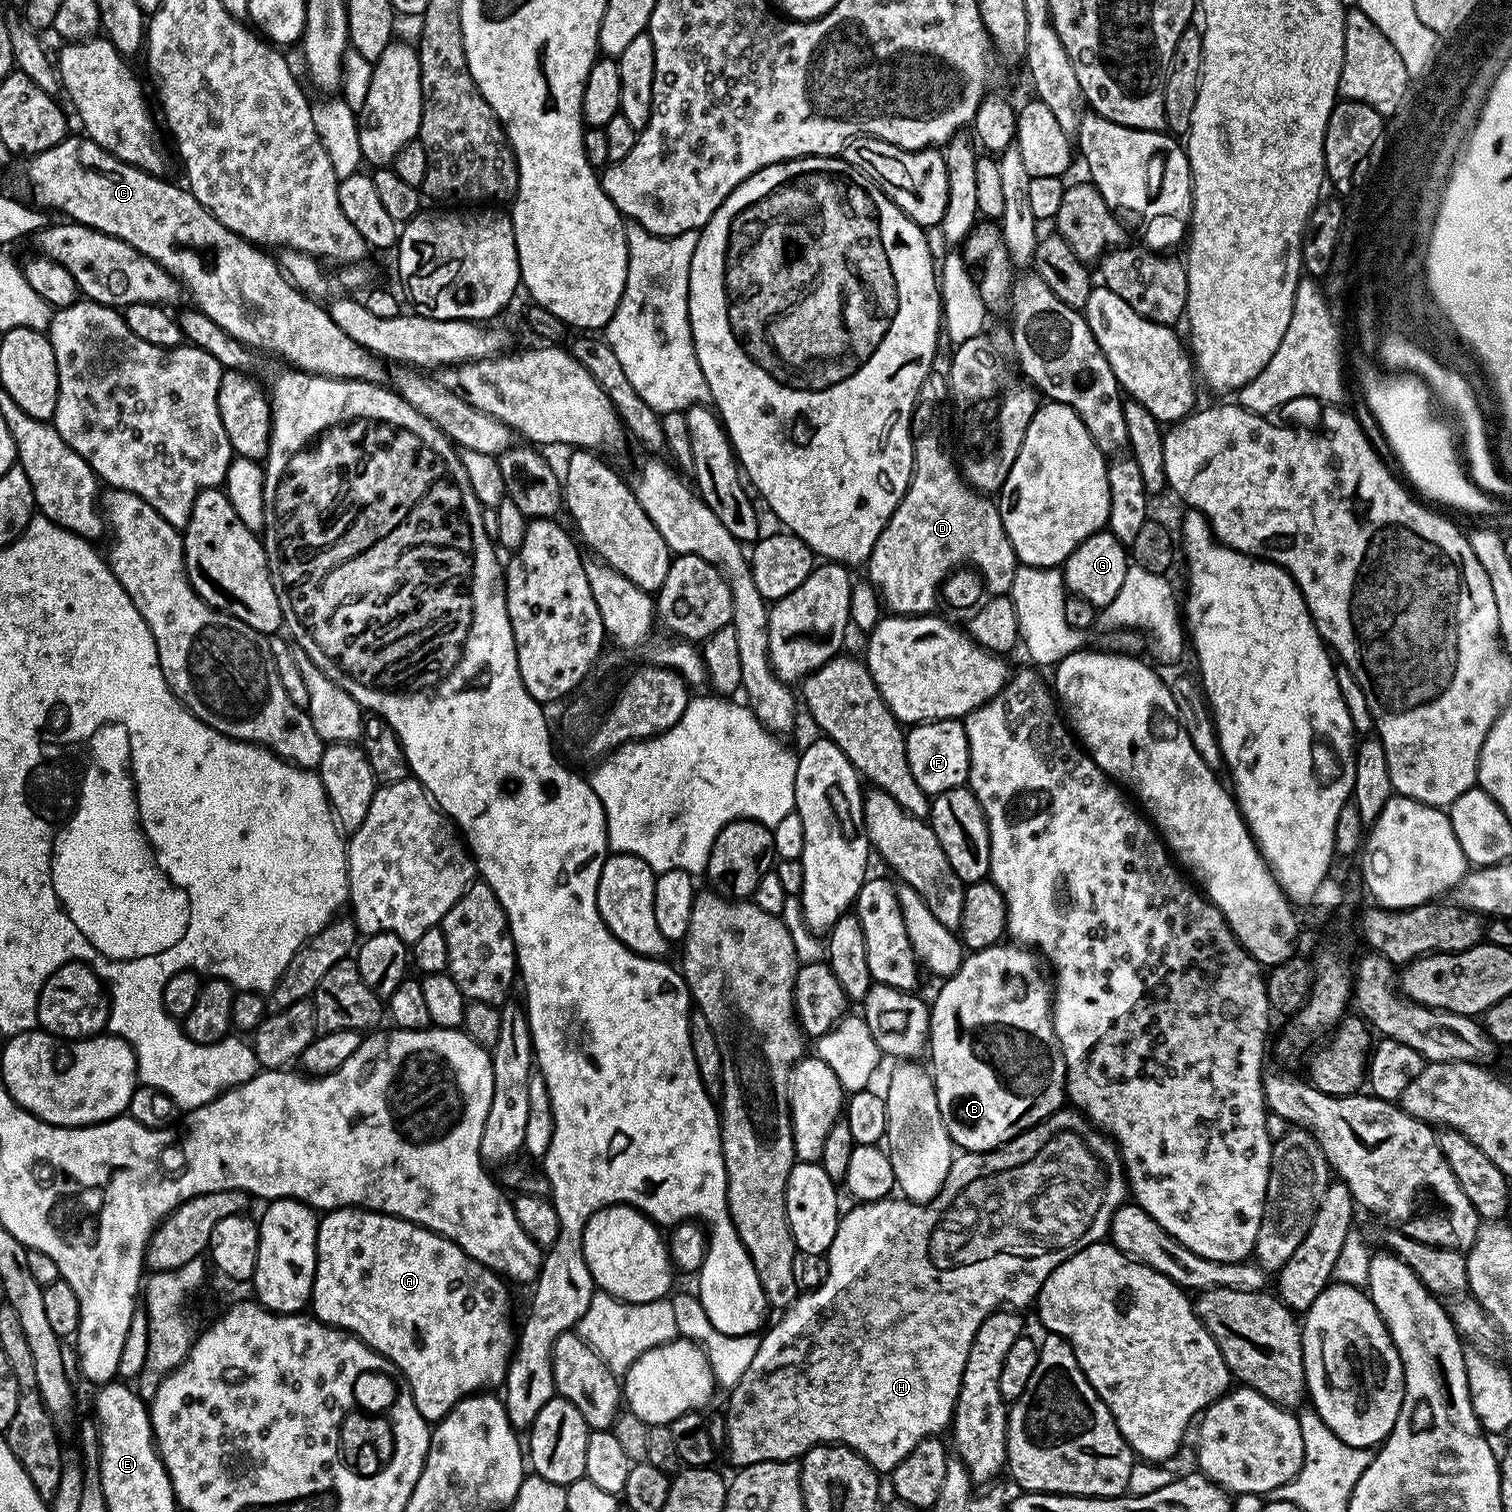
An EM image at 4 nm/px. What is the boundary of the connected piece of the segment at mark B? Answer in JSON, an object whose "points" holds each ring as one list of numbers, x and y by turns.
{"points":[[1015,942,968,952,960,969,941,983,944,985,937,990,936,1001,931,1001,928,1043,930,1056,932,1052,932,1085,938,1094,938,1110,942,1110,942,1122,946,1122,946,1134,957,1149,988,1152,999,1148,1059,1112,1065,1103,1066,1062,1052,1021,1054,984,1040,964,1041,957,1033,949]]}

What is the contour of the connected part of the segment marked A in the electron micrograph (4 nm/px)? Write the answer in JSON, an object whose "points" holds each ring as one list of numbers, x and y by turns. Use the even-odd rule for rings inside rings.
{"points":[[334,1208,325,1211,319,1217,316,1230,316,1273,312,1283,312,1299,310,1301,311,1315,329,1324,332,1328,343,1328,344,1331,357,1336,363,1344,370,1345,375,1352,382,1354,392,1364,393,1369,404,1375,408,1383,407,1391,412,1401,418,1406,422,1418,429,1422,441,1420,459,1400,467,1396,483,1393,485,1390,496,1390,504,1383,508,1372,508,1362,512,1358,514,1347,514,1328,512,1332,512,1304,508,1301,509,1285,497,1273,491,1272,482,1262,470,1258,452,1240,412,1224,397,1216,388,1216,384,1212,369,1212,366,1208]]}

